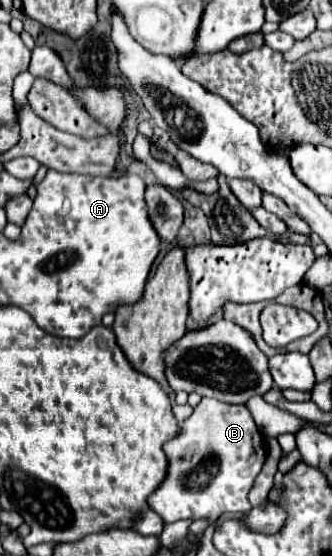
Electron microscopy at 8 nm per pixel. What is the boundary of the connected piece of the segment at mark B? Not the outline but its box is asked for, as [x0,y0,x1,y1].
[148,398,266,524]

